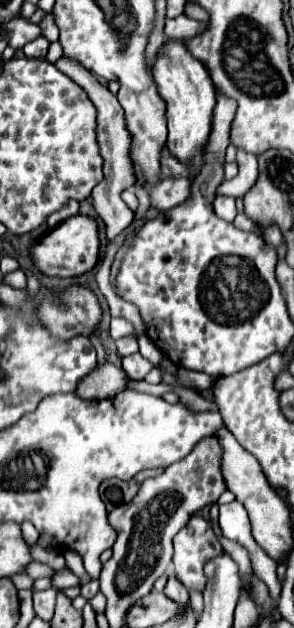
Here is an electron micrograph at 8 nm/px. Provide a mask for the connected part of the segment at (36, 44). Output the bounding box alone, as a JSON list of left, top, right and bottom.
[23,35,49,59]

